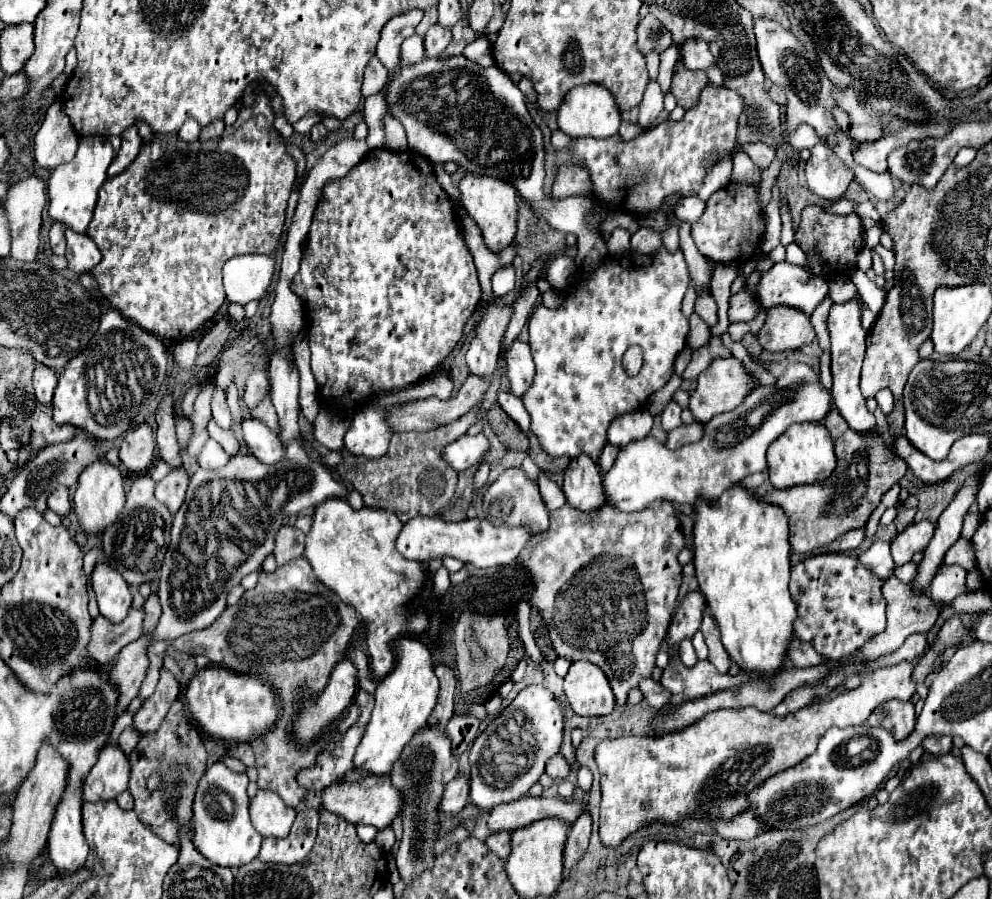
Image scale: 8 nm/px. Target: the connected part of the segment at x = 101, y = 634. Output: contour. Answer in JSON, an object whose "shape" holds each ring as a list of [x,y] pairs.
{"shape":[[[130,609],[122,625],[114,625],[102,615],[98,615],[90,627],[90,633],[92,633],[92,639],[88,645],[90,659],[102,665],[110,665],[128,643],[140,637],[142,619],[144,619],[142,609]]]}

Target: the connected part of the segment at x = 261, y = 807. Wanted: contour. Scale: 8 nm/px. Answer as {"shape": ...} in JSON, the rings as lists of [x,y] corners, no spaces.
{"shape":[[[258,791],[250,801],[250,821],[262,837],[286,837],[294,823],[296,809],[282,803],[274,791]]]}

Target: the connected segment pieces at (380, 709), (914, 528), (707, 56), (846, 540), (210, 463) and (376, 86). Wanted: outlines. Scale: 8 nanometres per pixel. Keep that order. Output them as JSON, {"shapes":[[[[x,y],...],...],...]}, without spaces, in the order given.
{"shapes":[[[[402,637],[394,645],[394,669],[376,683],[376,705],[366,733],[356,751],[356,769],[362,773],[386,775],[392,763],[402,753],[406,741],[414,731],[422,729],[434,709],[438,695],[438,679],[434,675],[434,659],[430,649],[412,637]]],[[[924,519],[920,523],[908,525],[898,537],[892,541],[892,557],[896,565],[904,565],[912,559],[916,551],[924,551],[928,541],[934,535],[934,523]]],[[[688,39],[686,43],[682,43],[680,57],[692,71],[708,71],[710,67],[716,67],[716,57],[710,53],[708,43],[702,39]]],[[[860,527],[856,531],[848,531],[846,535],[840,535],[834,543],[830,543],[830,547],[826,547],[828,551],[854,551],[858,549],[858,545],[864,541],[866,537],[866,529]]],[[[206,443],[206,447],[202,449],[200,457],[198,457],[198,463],[200,467],[204,469],[218,469],[222,465],[226,465],[230,459],[230,455],[226,455],[223,449],[220,449],[216,443]]],[[[374,57],[368,67],[368,71],[364,73],[364,83],[362,83],[362,95],[368,97],[368,95],[374,95],[382,89],[382,83],[388,81],[388,69]]]]}

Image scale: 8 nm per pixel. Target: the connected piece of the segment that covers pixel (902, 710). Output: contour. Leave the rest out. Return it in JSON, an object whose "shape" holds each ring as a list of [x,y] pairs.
{"shape":[[[898,699],[882,703],[882,707],[874,709],[874,715],[870,715],[868,721],[870,727],[882,727],[900,741],[912,733],[914,723],[916,723],[914,705],[910,701],[898,701]]]}

